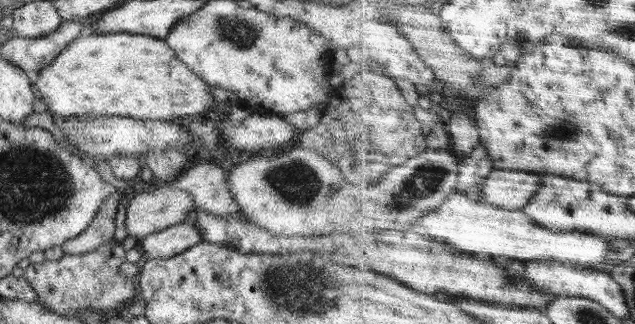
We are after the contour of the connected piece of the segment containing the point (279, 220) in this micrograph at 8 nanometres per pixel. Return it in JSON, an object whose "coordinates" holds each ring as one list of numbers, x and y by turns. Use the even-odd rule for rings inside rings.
{"coordinates":[[294,148,282,156,267,157,253,155,252,158,232,166,227,172,228,187,240,205,245,220,248,220,274,235,293,237,324,236,335,232,350,233,352,235,368,233,372,231,386,231,404,229,412,230,414,225,420,222,420,217,434,212,439,206,448,201,448,197,461,191,460,189,460,165,462,160,451,150,429,148,423,154,408,160,402,166,394,168,384,179,374,186,352,186,348,184,340,170,330,164,322,154,307,149]]}

